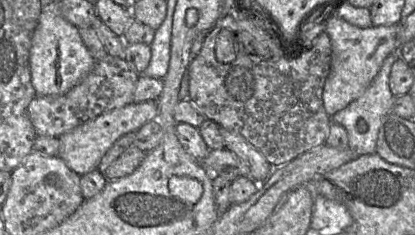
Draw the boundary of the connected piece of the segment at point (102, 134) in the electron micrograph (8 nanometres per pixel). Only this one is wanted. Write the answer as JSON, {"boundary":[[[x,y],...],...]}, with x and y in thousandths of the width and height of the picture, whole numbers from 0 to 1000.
{"boundary":[[[378,421],[313,438],[299,455],[253,477],[142,583],[140,668],[193,749],[236,719],[243,677],[296,574],[325,562],[354,519],[378,506]]]}

